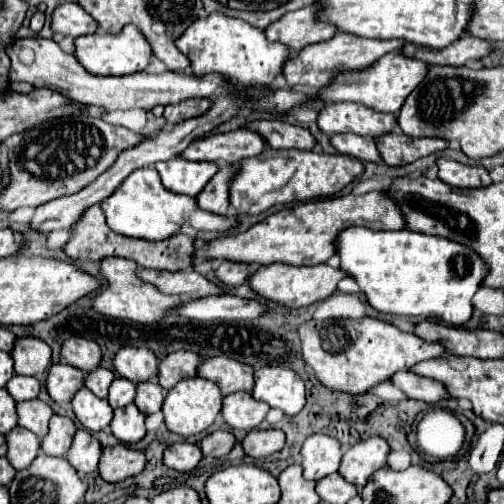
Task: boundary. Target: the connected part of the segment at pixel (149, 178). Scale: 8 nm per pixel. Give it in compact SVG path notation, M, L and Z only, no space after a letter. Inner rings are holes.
M142 168L132 172L132 176L124 180L118 192L114 192L108 200L102 200L100 206L106 214L108 226L116 234L142 238L148 242L158 242L158 240L176 236L182 224L190 224L194 230L206 230L206 232L228 232L230 228L238 226L236 216L218 216L218 214L200 210L196 204L196 198L166 190L156 168Z

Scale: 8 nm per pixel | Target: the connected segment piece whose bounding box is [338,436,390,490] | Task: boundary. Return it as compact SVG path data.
M368 438L346 450L340 462L340 474L358 490L364 488L372 472L386 466L390 446L384 438Z

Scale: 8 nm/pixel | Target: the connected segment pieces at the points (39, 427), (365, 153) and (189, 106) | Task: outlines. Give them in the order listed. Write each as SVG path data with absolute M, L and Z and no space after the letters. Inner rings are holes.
M34 398L34 400L26 400L26 402L18 402L16 404L18 408L18 426L26 428L26 430L32 430L38 438L44 438L46 436L46 428L48 428L48 420L50 416L54 414L52 408Z
M336 134L336 136L332 136L332 146L340 154L354 156L354 158L364 160L364 162L382 162L382 156L380 156L380 152L376 148L376 142L374 140L368 140L364 136Z
M184 100L184 102L176 104L176 106L166 106L164 108L164 118L170 124L180 124L184 120L190 120L190 118L206 114L210 106L212 104L208 104L208 100Z

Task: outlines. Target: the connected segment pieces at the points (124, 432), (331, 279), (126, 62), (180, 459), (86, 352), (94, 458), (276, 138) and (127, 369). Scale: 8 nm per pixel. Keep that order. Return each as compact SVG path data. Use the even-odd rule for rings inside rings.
M128 404L126 408L116 408L114 418L110 422L110 430L120 442L134 444L146 434L144 414L134 404Z
M274 262L268 266L260 266L256 272L250 276L250 284L254 292L258 292L262 298L268 302L276 302L288 308L302 308L310 306L318 300L324 300L336 292L336 286L342 278L346 278L344 270L332 268L328 264L316 264L316 266L292 266L284 262Z
M126 26L118 36L96 32L94 36L76 38L76 58L96 76L128 76L148 68L152 60L152 46L136 26Z
M178 442L178 444L170 444L164 450L164 464L168 468L174 468L178 472L190 472L198 466L202 458L202 452L196 444L190 442Z
M72 336L62 344L62 362L82 372L92 372L100 364L100 358L102 358L100 346L94 340Z
M78 430L68 450L68 462L72 464L72 468L76 468L76 472L84 476L98 470L100 452L102 452L102 446L90 432Z
M258 120L248 124L250 130L260 132L270 148L276 150L312 150L316 146L316 138L300 126L294 126L286 120Z
M124 346L116 352L114 356L114 370L138 384L138 382L144 382L144 380L152 380L156 376L156 368L158 368L158 360L154 356L152 350L148 348L138 348L138 346Z

